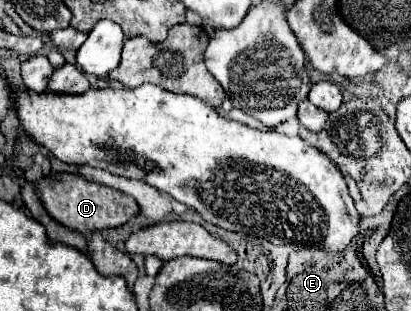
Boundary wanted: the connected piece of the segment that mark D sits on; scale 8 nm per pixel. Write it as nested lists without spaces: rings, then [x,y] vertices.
[[[60,173],[54,177],[42,177],[36,181],[36,191],[40,201],[44,203],[46,211],[62,225],[68,229],[88,233],[88,231],[102,231],[110,227],[124,225],[130,217],[140,213],[140,205],[136,203],[134,197],[112,189],[108,185],[88,181],[82,175],[70,175],[70,173]]]

